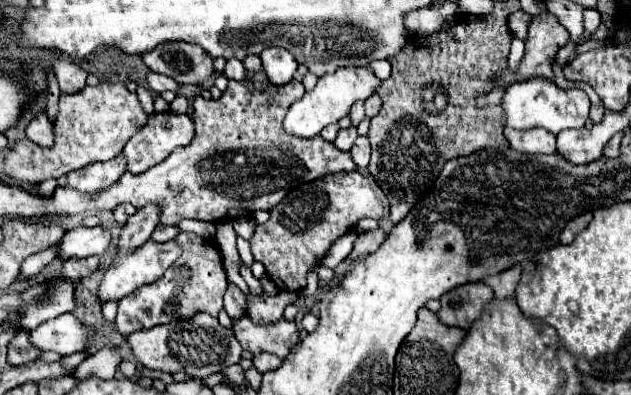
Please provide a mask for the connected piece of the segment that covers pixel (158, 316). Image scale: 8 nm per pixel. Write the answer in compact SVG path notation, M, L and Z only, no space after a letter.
M181 232L175 242L181 246L183 254L161 276L161 280L149 286L141 286L141 290L135 290L133 294L127 294L119 300L115 326L123 336L149 330L157 324L169 324L169 320L189 318L199 310L205 310L211 316L219 314L223 306L223 294L227 290L227 274L223 270L223 258L219 250L211 240L191 232Z

